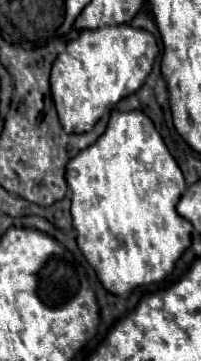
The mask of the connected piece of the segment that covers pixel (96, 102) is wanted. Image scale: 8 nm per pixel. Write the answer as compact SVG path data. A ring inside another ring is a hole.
M110 25L82 31L76 41L68 43L68 49L56 58L50 75L51 96L60 117L60 123L66 133L84 133L90 131L96 121L104 115L108 107L118 103L122 97L132 95L140 89L146 75L152 69L152 63L158 55L158 43L152 33L136 29L132 25Z

